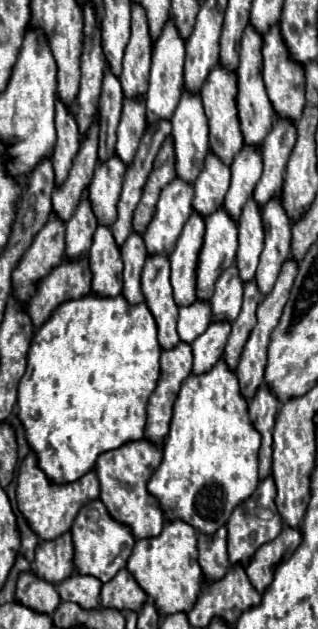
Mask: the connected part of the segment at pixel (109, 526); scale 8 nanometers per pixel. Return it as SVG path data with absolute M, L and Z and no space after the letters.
M100 499L90 501L88 505L84 505L78 511L70 531L72 531L72 541L74 541L74 565L76 565L78 573L94 575L102 583L110 581L110 577L114 577L114 573L118 573L118 569L126 567L126 561L128 561L130 551L136 541L130 527L116 521Z

